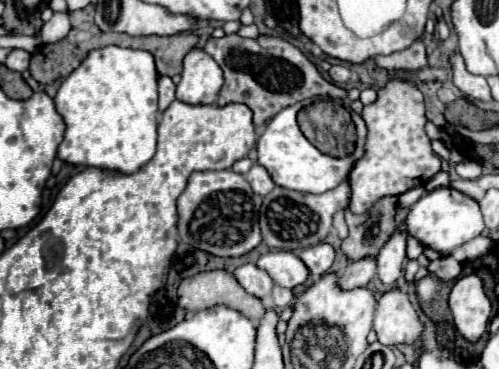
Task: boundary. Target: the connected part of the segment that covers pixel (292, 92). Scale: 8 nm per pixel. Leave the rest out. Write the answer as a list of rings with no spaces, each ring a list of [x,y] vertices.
[[[229,34],[223,38],[209,38],[205,44],[205,52],[221,66],[225,74],[225,84],[221,88],[217,104],[227,106],[239,102],[249,106],[253,112],[255,128],[273,118],[285,106],[291,106],[311,96],[323,96],[333,100],[347,98],[347,90],[335,86],[333,82],[327,82],[299,48],[281,38],[259,36],[257,40],[251,40],[241,38],[239,34]]]

